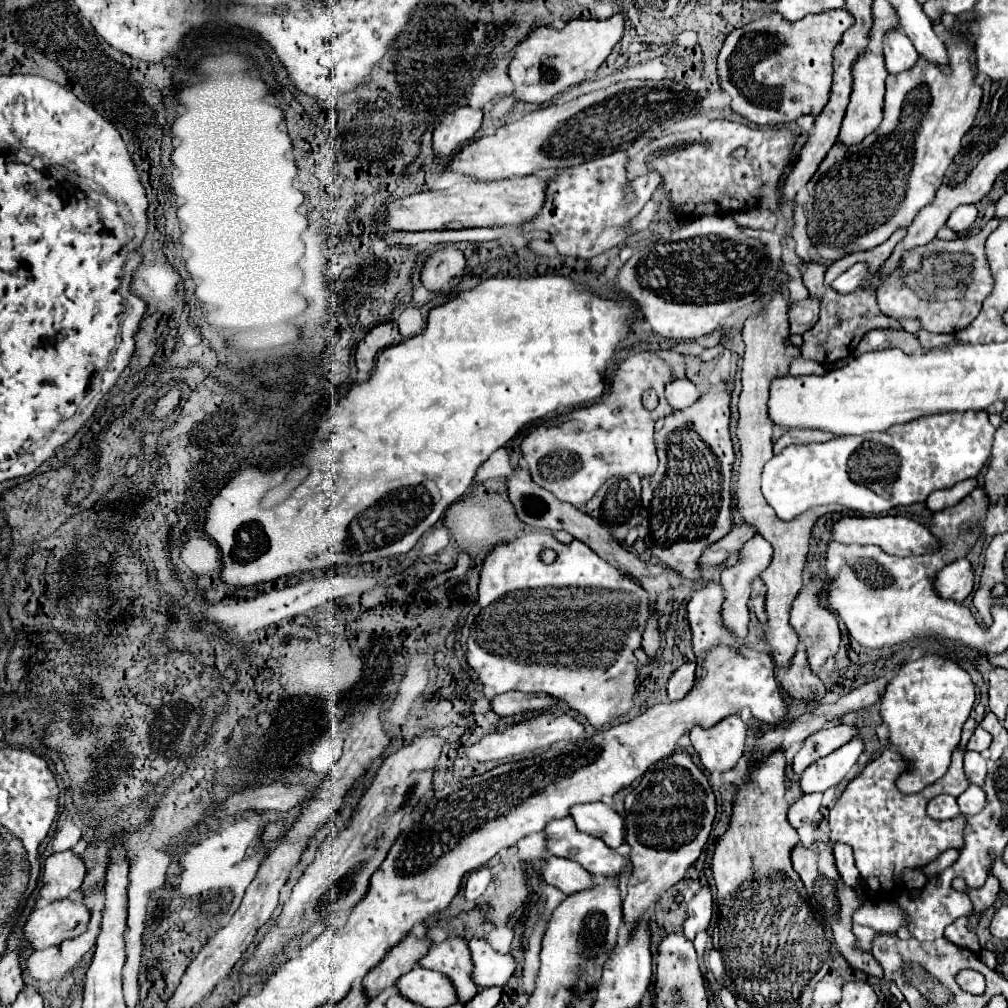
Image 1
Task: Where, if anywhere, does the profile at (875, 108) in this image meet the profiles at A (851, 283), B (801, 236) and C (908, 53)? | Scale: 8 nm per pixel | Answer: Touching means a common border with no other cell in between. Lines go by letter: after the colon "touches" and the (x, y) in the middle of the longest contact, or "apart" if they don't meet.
A: apart
B: apart
C: touches (884, 64)

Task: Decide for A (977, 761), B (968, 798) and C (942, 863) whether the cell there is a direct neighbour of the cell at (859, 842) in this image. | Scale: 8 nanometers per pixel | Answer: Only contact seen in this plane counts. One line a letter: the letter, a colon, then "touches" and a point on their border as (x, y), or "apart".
A: touches (963, 768)
B: touches (963, 791)
C: touches (940, 855)

